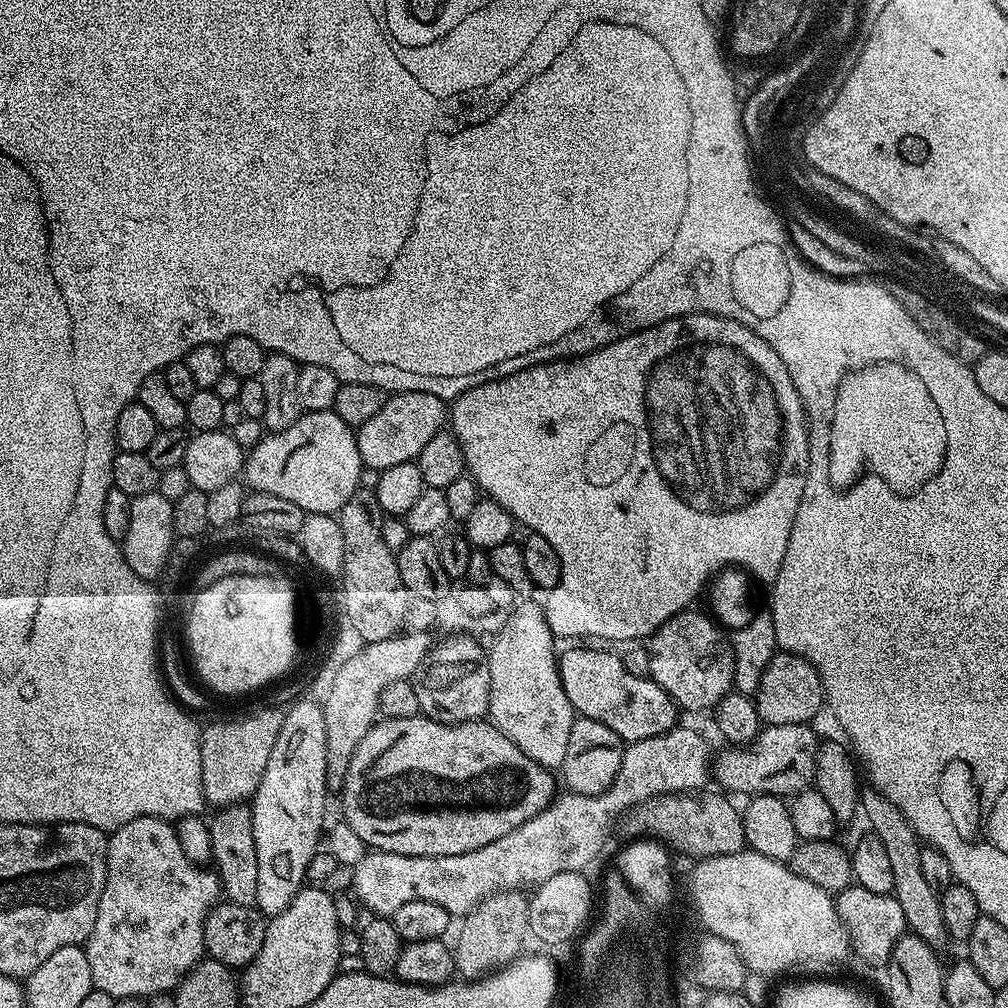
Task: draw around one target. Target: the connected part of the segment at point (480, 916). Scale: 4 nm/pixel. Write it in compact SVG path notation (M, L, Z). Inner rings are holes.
M509 890L507 892L495 892L493 896L487 896L474 911L463 917L460 929L457 927L456 944L454 943L454 955L456 958L456 971L465 981L475 981L482 976L490 976L500 968L505 968L513 960L521 955L520 947L524 944L524 936L528 931L528 901L529 897L520 890Z

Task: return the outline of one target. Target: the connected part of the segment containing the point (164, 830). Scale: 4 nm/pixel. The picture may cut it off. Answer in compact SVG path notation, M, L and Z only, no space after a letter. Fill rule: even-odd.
M143 816L134 818L134 822L126 822L126 826L116 829L108 836L108 857L106 858L106 886L102 890L102 898L98 902L98 914L94 918L92 933L86 941L86 951L90 958L90 974L92 975L92 987L98 991L105 991L115 997L117 1001L124 1002L131 996L147 996L153 998L160 993L171 993L183 982L184 976L196 964L205 959L204 951L204 927L206 918L211 914L222 896L222 887L219 875L215 871L207 872L204 868L199 868L194 861L188 857L188 852L184 849L184 844L180 841L180 836L175 832L173 825L169 821L157 816Z

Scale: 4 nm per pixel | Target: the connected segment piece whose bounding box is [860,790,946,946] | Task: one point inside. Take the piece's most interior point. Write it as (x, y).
(921, 908)

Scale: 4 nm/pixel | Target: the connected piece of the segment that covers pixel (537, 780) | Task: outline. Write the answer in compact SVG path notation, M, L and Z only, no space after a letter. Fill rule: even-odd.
M423 714L414 718L380 718L366 738L358 742L358 750L350 758L342 789L342 820L369 849L378 852L407 856L466 854L498 842L502 834L518 830L522 822L530 822L534 814L547 808L558 792L557 777L555 780L552 776L555 775L549 769L526 758L487 719L443 724Z

